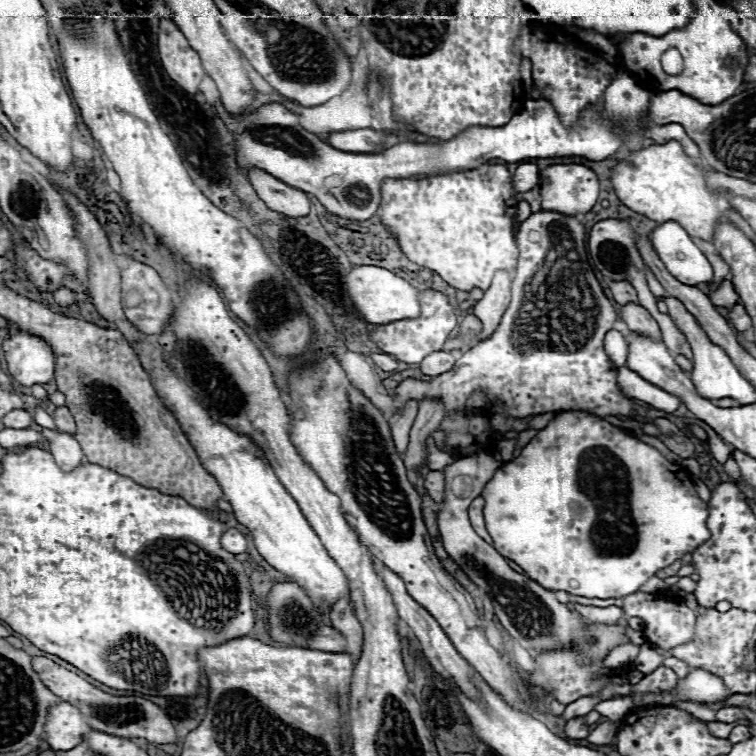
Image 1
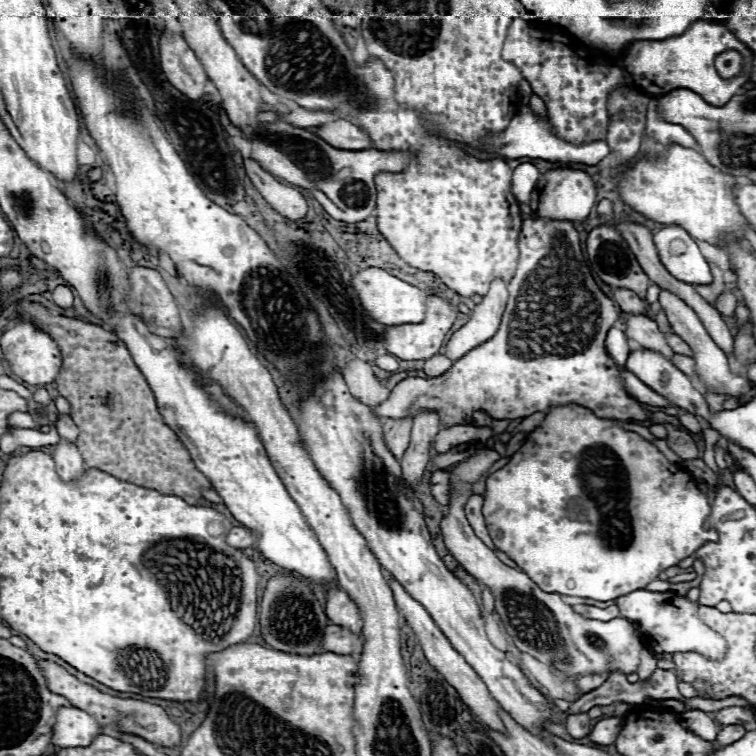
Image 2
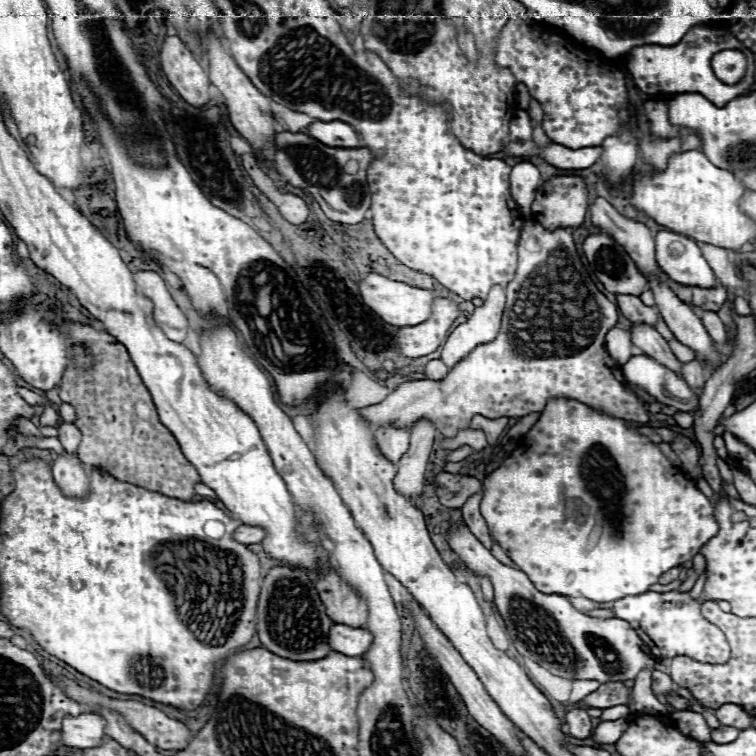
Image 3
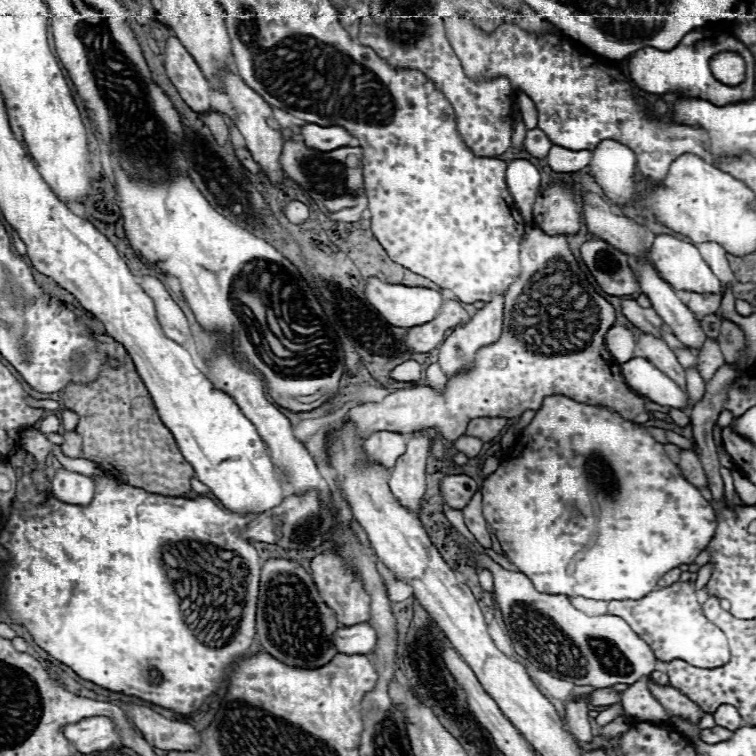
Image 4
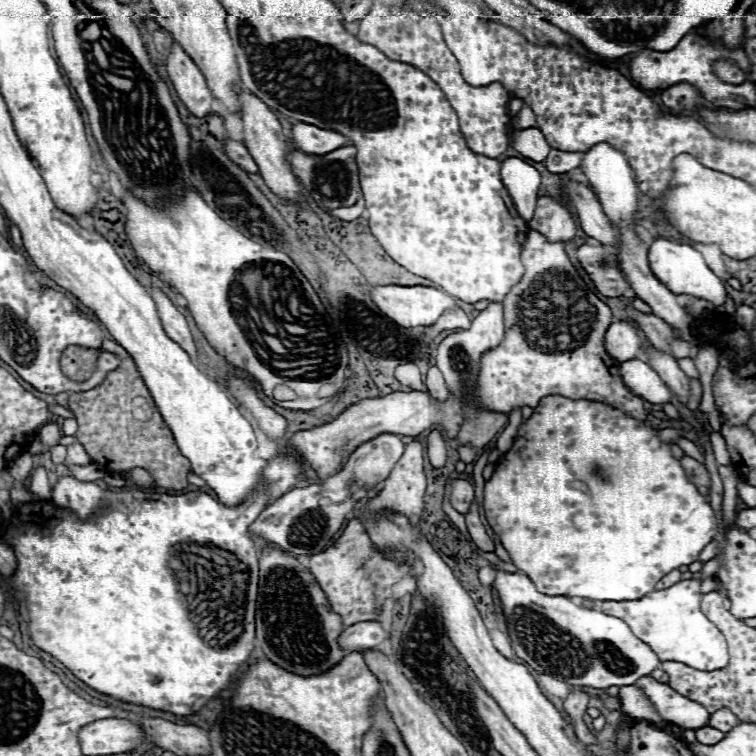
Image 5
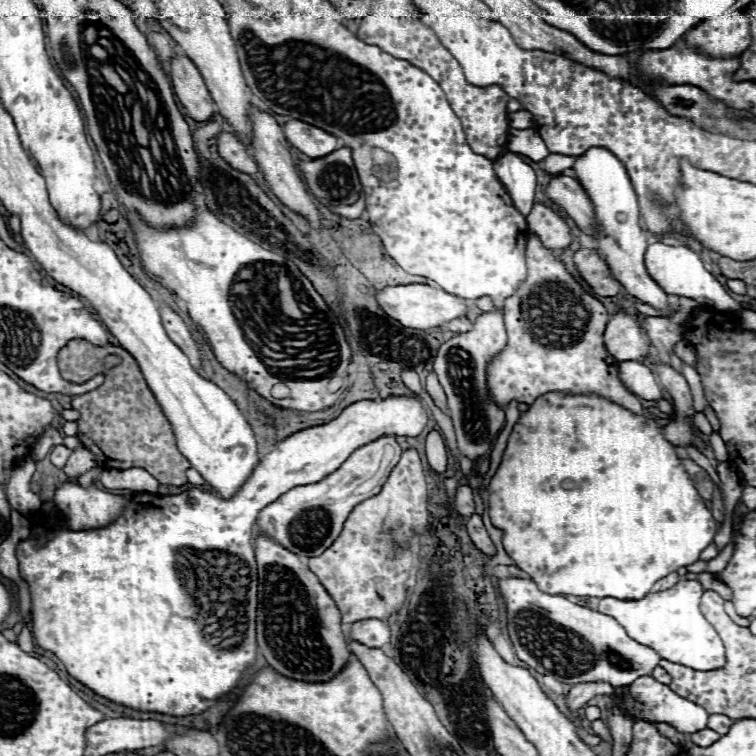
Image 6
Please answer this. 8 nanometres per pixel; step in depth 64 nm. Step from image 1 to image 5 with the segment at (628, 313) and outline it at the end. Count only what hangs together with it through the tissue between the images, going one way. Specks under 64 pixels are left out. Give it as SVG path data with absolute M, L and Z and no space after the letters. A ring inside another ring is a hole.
M652 344L644 348L648 364L660 374L660 378L674 390L674 394L680 398L680 402L688 402L688 376L680 370L676 358L672 354L666 354L658 348L654 348Z

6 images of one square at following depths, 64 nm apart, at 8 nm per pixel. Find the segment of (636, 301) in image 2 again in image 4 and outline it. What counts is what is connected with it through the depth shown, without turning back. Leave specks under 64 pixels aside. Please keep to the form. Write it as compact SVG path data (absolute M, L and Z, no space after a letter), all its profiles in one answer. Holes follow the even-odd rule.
M622 298L622 314L642 332L660 336L662 318L654 312L654 308L642 308L634 298Z

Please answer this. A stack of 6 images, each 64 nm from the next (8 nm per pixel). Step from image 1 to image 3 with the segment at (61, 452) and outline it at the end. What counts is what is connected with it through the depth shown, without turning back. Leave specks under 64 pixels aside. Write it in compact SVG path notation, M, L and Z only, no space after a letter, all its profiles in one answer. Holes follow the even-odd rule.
M64 452L56 456L52 464L52 474L64 494L68 496L86 496L88 494L88 476L82 470L82 464L76 454Z

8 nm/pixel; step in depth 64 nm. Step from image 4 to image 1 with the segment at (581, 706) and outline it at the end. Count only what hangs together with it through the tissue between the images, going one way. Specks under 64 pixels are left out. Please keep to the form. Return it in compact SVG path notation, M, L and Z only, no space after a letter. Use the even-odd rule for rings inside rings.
M572 718L572 720L568 720L568 724L566 724L564 732L566 732L566 736L568 736L568 738L582 740L582 738L586 738L586 736L590 734L590 726L588 726L588 724L584 724L584 720L582 720L582 718Z

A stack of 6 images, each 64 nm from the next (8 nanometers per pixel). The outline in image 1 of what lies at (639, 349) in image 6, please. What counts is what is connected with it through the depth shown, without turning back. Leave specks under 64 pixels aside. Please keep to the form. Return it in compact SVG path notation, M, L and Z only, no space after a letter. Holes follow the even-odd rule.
M610 330L610 332L606 334L604 348L606 348L606 354L608 354L608 358L614 362L616 368L620 368L620 366L626 364L628 346L626 346L626 340L624 340L622 332L618 332L618 330Z

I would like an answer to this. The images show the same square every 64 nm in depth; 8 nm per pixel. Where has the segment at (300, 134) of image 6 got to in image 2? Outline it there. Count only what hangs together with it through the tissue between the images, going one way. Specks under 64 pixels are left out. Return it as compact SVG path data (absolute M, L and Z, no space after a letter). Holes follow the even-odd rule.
M348 122L324 124L316 130L316 134L322 140L326 140L330 146L340 148L340 150L368 150L368 148L374 148L368 132L364 132L358 126L348 124Z

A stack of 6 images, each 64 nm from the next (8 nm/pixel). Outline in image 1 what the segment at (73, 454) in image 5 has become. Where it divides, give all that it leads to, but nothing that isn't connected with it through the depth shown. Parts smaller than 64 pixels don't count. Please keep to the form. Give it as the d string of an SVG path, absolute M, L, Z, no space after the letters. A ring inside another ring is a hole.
M66 406L56 408L56 412L54 412L54 422L56 422L56 428L62 430L62 432L74 434L74 430L76 430L74 418L72 418L72 414L70 414L70 410L68 410Z

